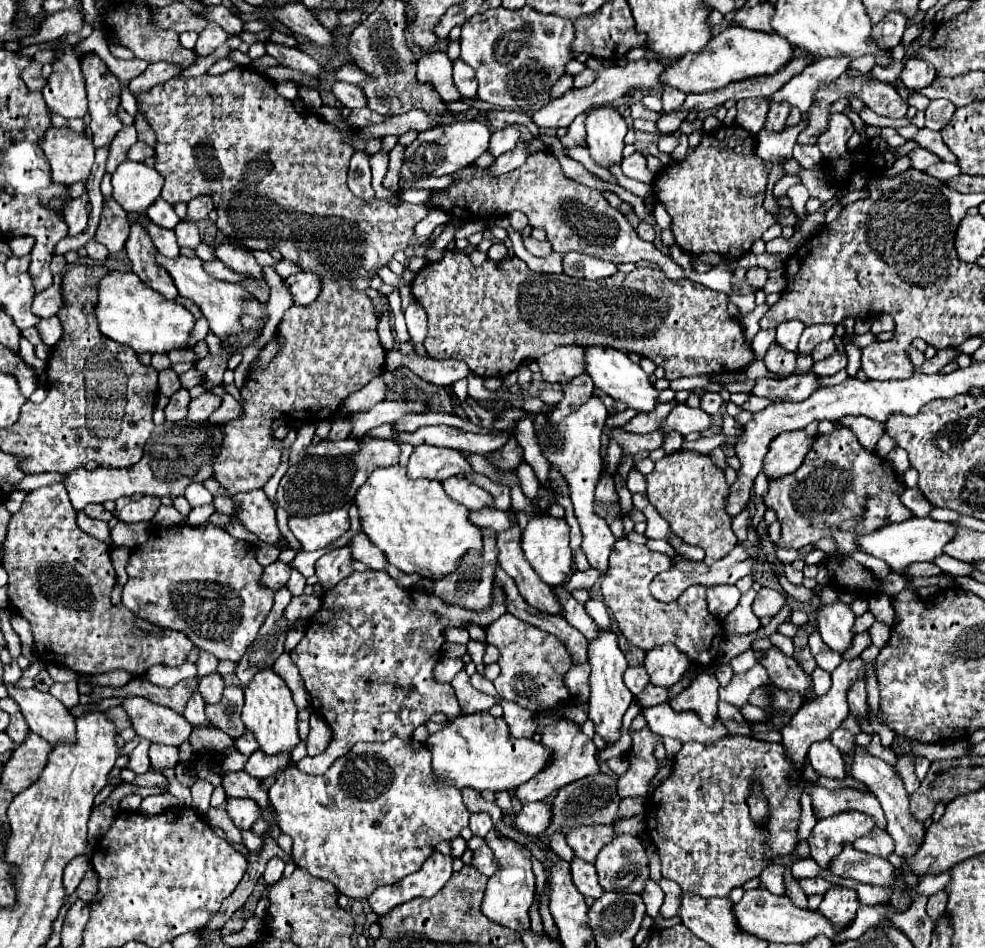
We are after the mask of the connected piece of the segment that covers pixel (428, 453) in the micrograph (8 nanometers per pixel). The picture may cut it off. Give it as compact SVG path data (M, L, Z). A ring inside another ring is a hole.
M422 444L414 448L408 460L408 476L410 478L428 478L428 480L446 480L458 474L470 474L470 464L462 458L458 450L438 448Z

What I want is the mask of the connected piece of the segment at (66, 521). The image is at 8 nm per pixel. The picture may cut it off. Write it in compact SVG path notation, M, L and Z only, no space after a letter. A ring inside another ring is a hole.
M62 484L44 486L26 494L22 508L10 518L6 542L2 546L2 566L8 572L8 600L10 606L30 622L34 648L40 660L64 664L80 674L104 674L120 668L142 676L154 664L180 666L192 650L192 642L182 632L154 626L134 616L126 606L112 606L110 592L116 584L116 572L110 562L110 548L76 526L76 510L70 506L68 492Z

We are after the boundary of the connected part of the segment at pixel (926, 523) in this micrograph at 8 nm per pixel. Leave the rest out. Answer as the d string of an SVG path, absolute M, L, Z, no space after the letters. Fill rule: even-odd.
M910 518L898 524L886 524L870 534L862 534L856 540L860 552L884 560L894 572L902 574L912 562L930 562L942 554L942 548L954 538L954 526L950 522L936 522L932 518Z

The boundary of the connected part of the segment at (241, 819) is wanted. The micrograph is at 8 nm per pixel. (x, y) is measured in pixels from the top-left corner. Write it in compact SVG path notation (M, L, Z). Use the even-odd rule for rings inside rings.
M228 798L226 802L226 812L230 814L230 818L234 820L234 824L242 830L250 830L252 822L258 820L260 816L260 808L256 802L246 800L236 800L236 798Z

